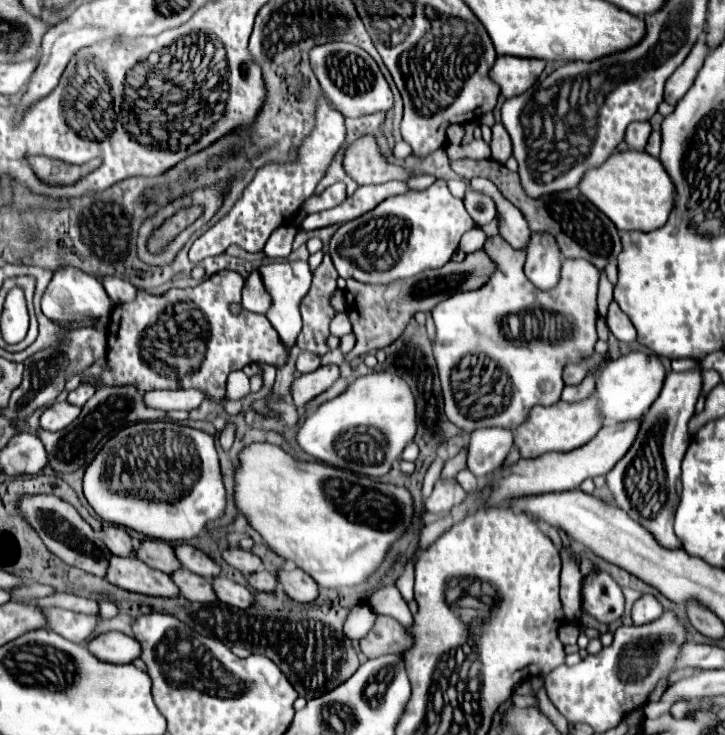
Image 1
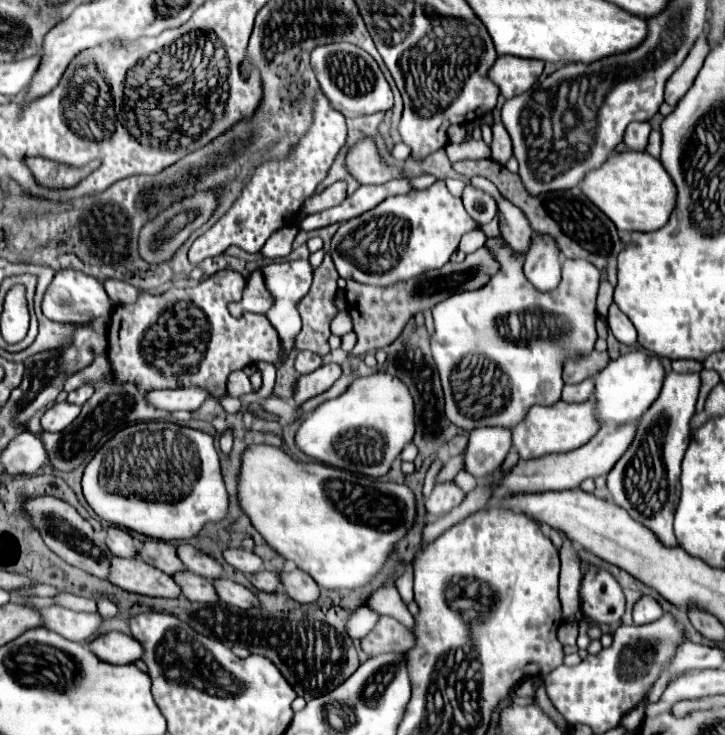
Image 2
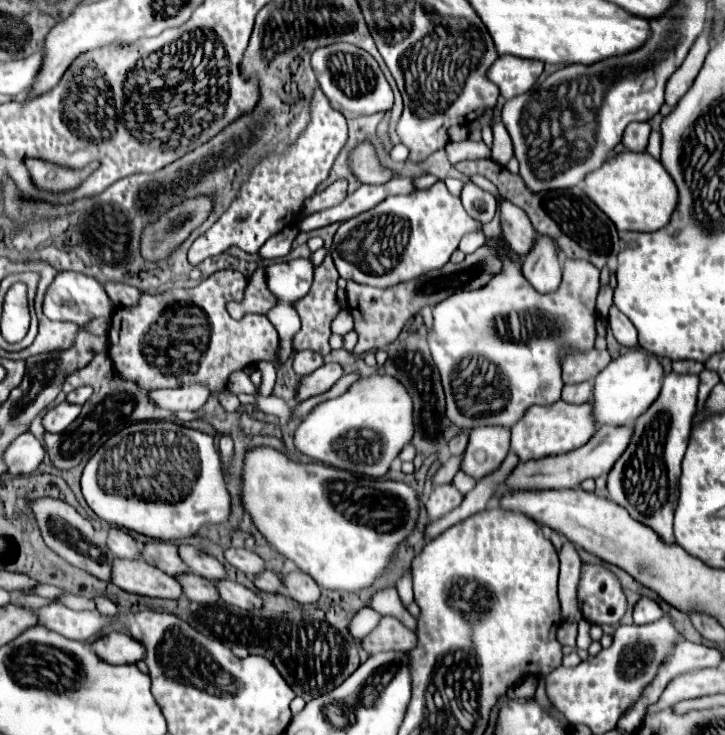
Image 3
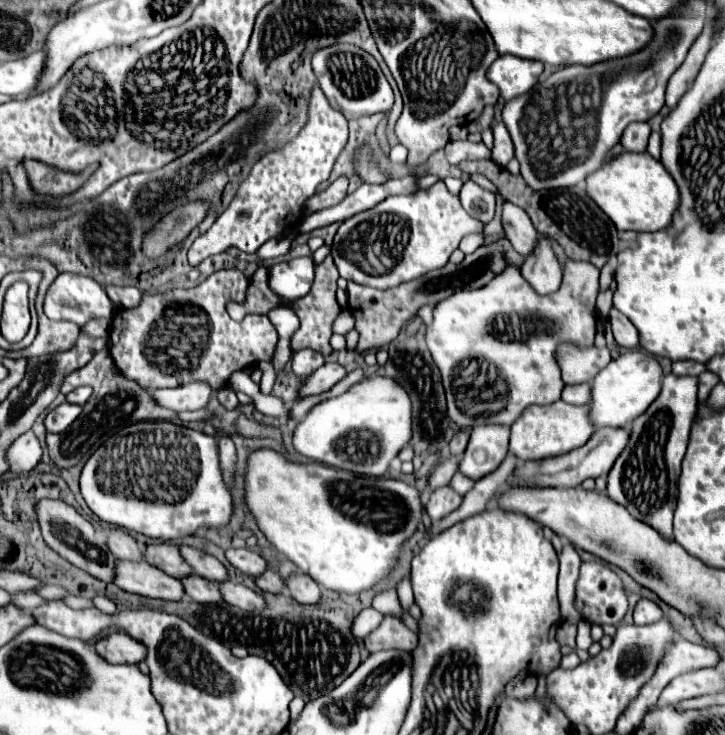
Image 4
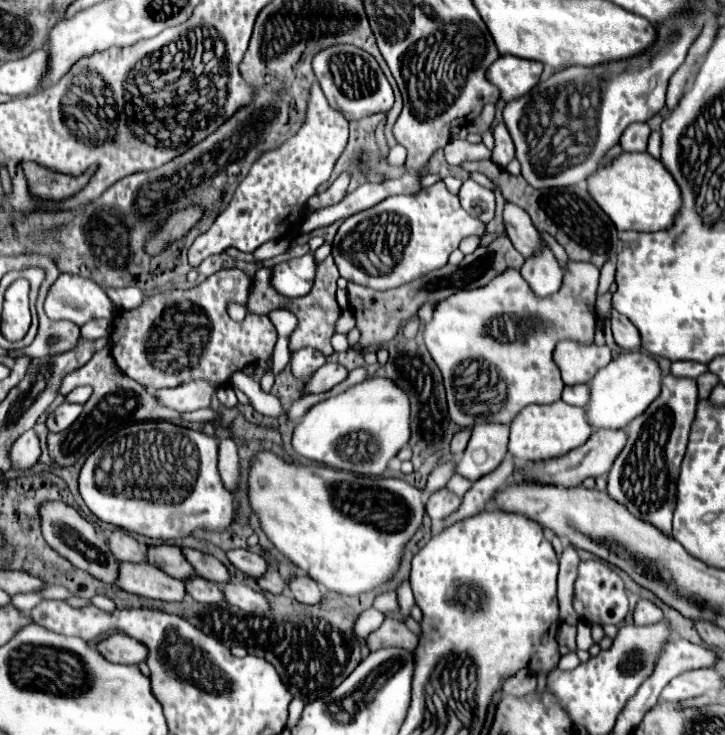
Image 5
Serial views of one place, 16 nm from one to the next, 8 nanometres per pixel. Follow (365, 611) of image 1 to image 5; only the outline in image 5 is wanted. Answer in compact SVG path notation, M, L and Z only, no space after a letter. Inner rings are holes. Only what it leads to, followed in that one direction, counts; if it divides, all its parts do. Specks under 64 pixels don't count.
M370 608L360 614L360 618L356 622L356 632L360 638L366 638L370 632L374 632L378 626L382 626L382 622L384 622L384 614L378 612L376 608Z

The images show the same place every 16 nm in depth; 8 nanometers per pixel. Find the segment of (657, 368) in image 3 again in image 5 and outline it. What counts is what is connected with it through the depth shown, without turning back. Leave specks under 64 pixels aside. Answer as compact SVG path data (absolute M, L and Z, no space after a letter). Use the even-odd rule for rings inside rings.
M642 352L620 354L608 366L600 368L588 384L590 400L586 404L586 418L592 430L626 428L660 394L660 380L662 380L662 374L660 374L658 362L652 356L642 354Z

